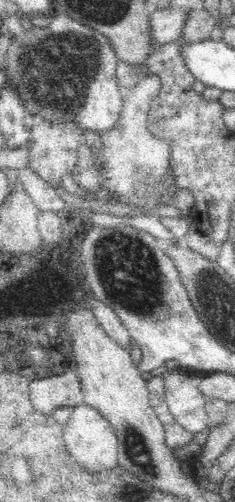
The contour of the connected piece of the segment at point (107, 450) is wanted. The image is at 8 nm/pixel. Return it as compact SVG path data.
M89 405L72 408L71 415L64 425L64 442L76 464L88 471L106 471L119 467L119 440L112 424L97 410Z

